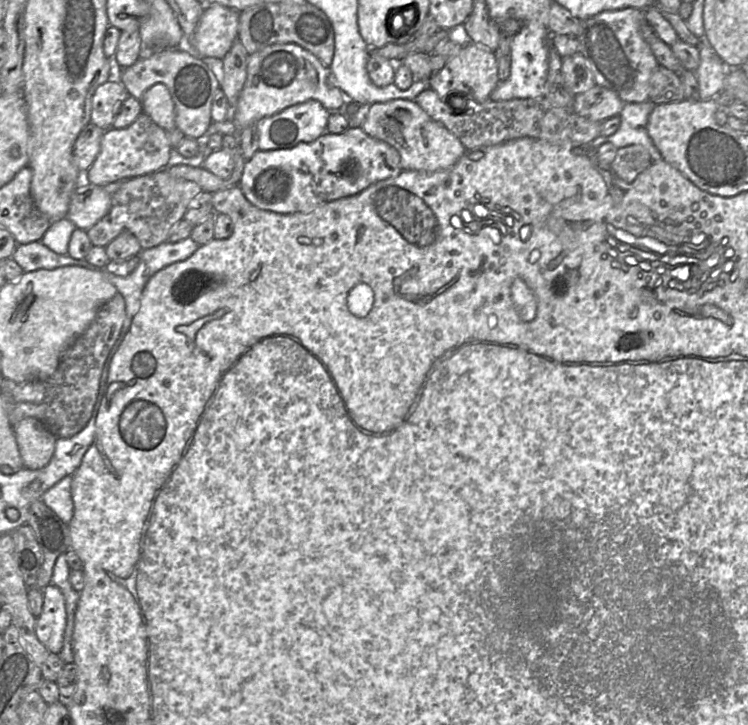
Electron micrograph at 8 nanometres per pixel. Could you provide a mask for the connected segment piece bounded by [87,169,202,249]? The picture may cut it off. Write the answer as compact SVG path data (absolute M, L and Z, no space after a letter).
M167 169L131 178L112 194L110 210L87 230L87 235L93 246L106 247L120 234L129 232L139 240L143 249L153 248L167 242L170 230L184 218L192 200L201 191L197 183L174 178Z

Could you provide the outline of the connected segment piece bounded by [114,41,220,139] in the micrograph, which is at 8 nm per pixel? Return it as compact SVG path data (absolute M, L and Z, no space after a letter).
M187 41L181 49L166 49L149 57L140 57L133 65L123 69L115 67L114 77L140 102L150 87L157 83L164 84L175 105L176 127L185 134L185 137L200 138L212 122L212 101L220 84L205 60L195 53Z

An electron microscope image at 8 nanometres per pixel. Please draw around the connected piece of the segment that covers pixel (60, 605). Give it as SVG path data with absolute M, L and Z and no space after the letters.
M49 584L43 589L44 603L36 619L36 635L51 653L60 653L66 628L66 600L62 590Z

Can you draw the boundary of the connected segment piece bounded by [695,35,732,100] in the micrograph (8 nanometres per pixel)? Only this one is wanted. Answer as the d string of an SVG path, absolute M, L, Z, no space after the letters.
M701 38L699 48L700 64L695 71L700 100L709 100L721 93L724 79L732 67L725 64L707 39Z

